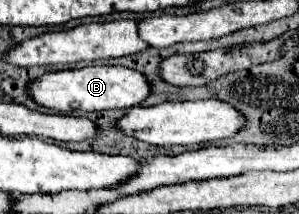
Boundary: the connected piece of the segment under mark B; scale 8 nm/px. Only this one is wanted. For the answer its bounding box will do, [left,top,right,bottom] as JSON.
[27,66,151,112]

